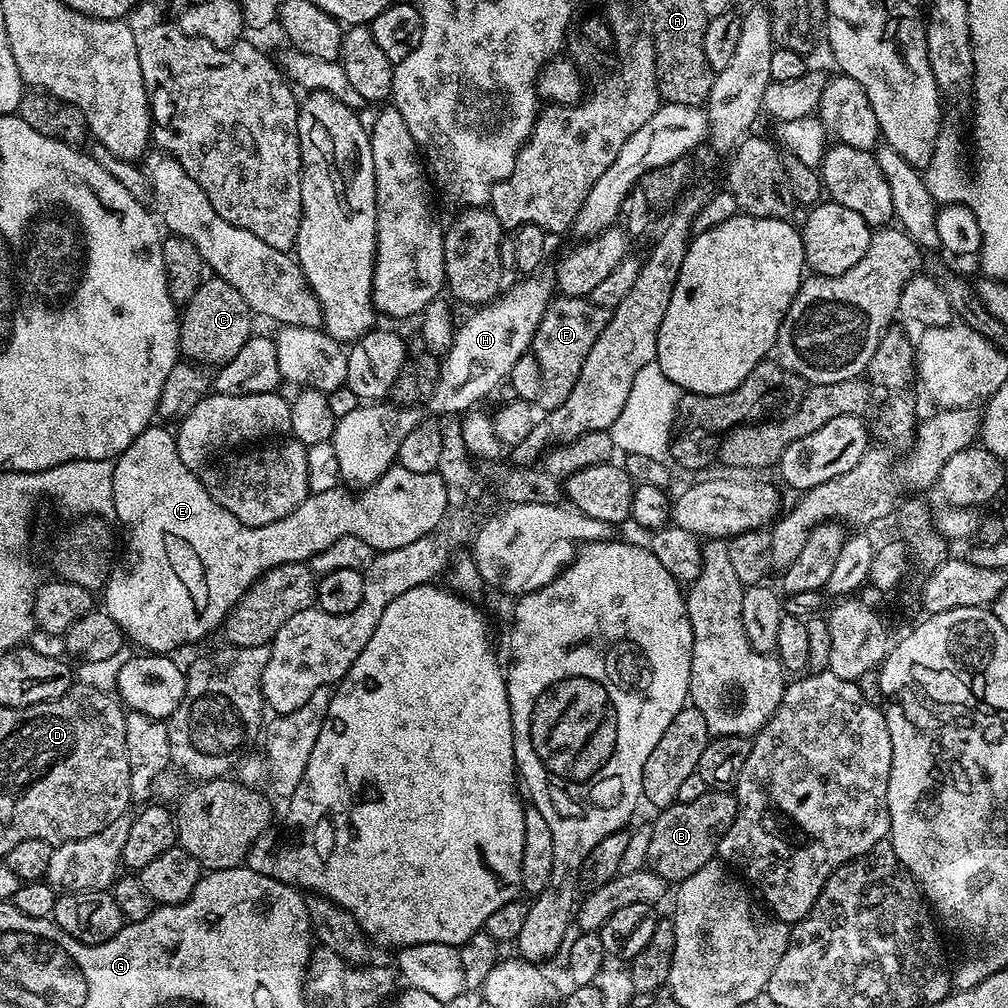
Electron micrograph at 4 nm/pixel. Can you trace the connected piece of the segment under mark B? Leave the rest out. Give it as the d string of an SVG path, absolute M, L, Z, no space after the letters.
M707 790L700 798L692 802L677 802L668 808L655 813L656 820L651 821L652 837L650 838L647 867L657 872L666 882L679 882L706 866L717 855L722 834L734 822L736 817L736 798L731 791L714 792Z

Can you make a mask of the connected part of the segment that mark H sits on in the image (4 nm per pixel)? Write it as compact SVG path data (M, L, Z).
M540 275L519 279L522 281L516 283L512 288L510 286L505 289L492 303L477 307L473 311L475 313L470 315L461 327L459 325L455 329L452 344L441 359L435 390L426 402L434 412L433 415L458 416L471 411L472 406L490 395L500 384L502 386L507 381L511 367L518 362L518 358L527 355L531 349L533 336L537 332L538 322L541 321L542 314L545 313L554 296L554 284L551 277Z

